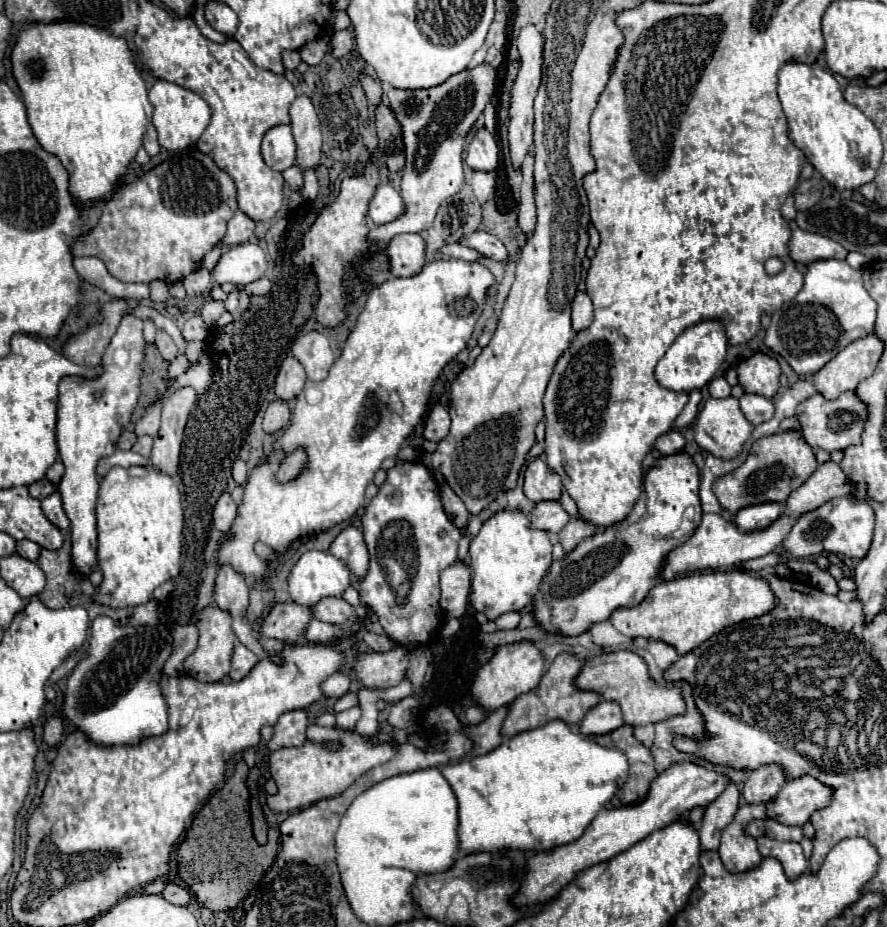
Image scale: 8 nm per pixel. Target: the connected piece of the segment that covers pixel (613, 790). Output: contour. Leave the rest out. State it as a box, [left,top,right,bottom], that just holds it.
[441,720,629,852]

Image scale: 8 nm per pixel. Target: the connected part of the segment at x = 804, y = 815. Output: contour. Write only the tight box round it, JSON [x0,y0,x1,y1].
[767,774,831,826]

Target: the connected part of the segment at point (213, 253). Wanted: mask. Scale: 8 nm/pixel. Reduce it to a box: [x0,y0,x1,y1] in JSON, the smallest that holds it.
[203,244,223,272]

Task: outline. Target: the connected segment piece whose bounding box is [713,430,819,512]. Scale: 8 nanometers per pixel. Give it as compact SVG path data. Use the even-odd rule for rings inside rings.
M785 430L767 438L757 440L751 446L749 458L731 474L721 476L713 484L713 492L725 510L737 512L751 504L763 502L785 502L793 488L801 486L817 468L813 448L803 440L801 430Z

